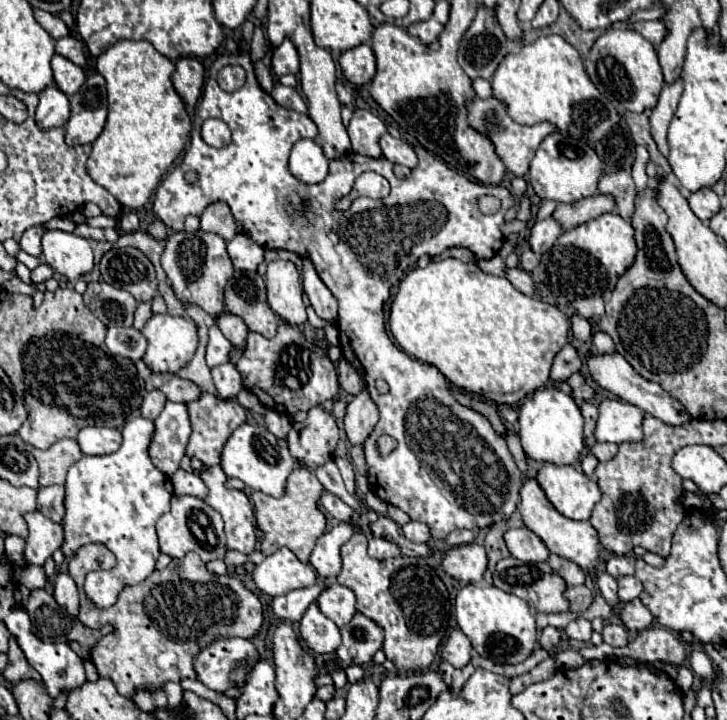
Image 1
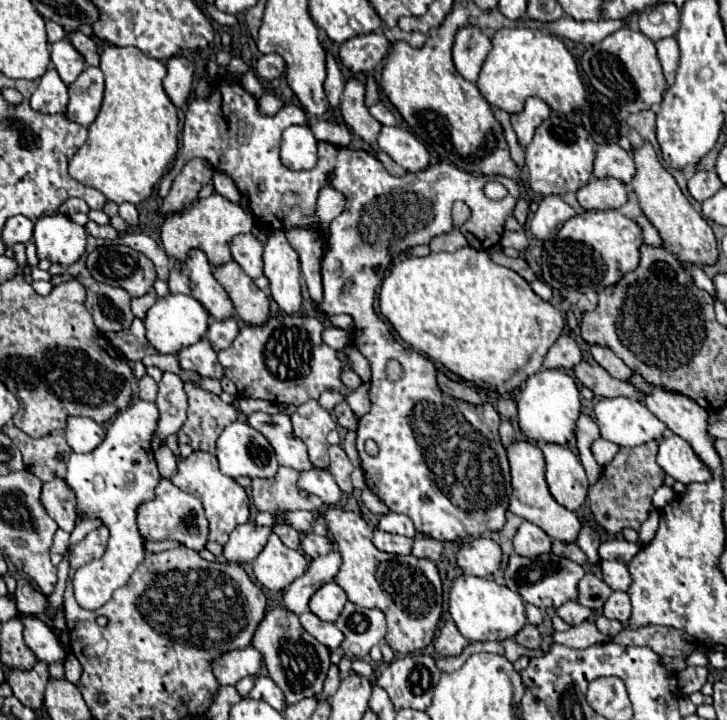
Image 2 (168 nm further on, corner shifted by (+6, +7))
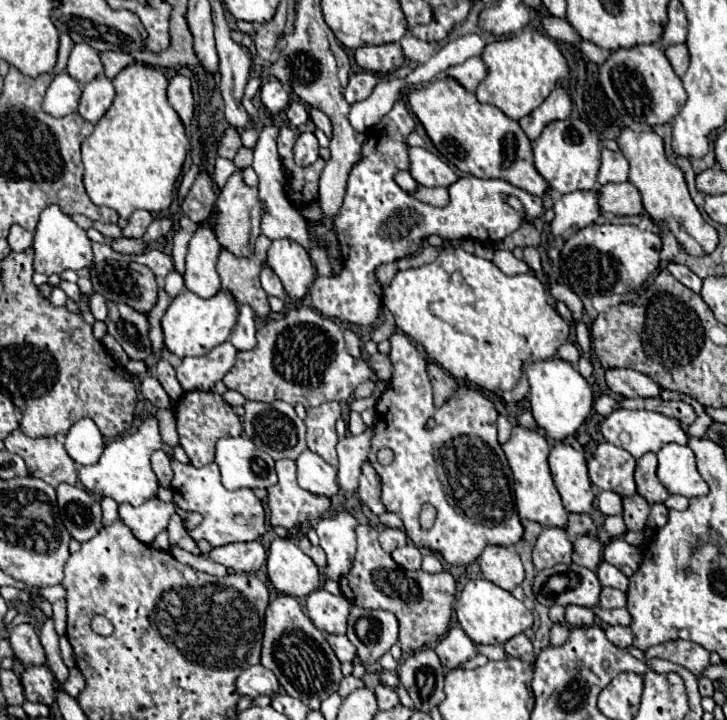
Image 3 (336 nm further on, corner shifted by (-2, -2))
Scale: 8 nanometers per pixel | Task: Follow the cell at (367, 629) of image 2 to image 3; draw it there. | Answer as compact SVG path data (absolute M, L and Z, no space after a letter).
M352 607L348 639L364 665L376 663L398 641L398 619L388 611L366 611Z

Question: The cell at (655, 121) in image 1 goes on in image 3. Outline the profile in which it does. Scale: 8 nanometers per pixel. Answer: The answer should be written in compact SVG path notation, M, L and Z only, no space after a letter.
M684 43L682 45L670 45L664 53L666 53L666 57L668 57L668 61L670 61L672 69L674 69L674 73L678 77L682 77L686 73L686 69L688 69L688 61L690 61L686 45Z

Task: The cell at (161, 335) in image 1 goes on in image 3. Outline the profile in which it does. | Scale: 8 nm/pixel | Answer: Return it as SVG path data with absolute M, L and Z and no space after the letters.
M182 291L178 297L172 299L170 307L162 317L162 331L164 331L164 345L176 357L192 357L192 355L206 355L216 345L224 343L236 325L236 305L230 293L218 291L210 299L202 299L192 291Z

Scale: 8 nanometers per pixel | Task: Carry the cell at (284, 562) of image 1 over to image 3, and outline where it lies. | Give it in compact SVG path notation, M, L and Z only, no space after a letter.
M274 539L268 549L268 577L278 593L308 597L320 585L314 561L292 539Z

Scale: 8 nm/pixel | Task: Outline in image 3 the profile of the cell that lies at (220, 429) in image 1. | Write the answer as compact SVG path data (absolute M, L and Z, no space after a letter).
M192 391L184 393L174 409L176 415L176 427L180 435L180 443L184 451L190 455L192 465L204 467L214 461L214 451L216 451L216 441L222 437L238 437L242 435L242 423L232 411L228 403L218 393L212 391Z

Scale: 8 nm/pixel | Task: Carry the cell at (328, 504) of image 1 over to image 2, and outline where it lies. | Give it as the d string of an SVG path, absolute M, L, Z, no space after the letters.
M310 468L310 470L304 470L300 472L300 478L298 478L298 488L310 492L310 494L316 494L320 496L328 506L336 506L340 502L340 488L334 480L334 476L324 470L324 468Z

